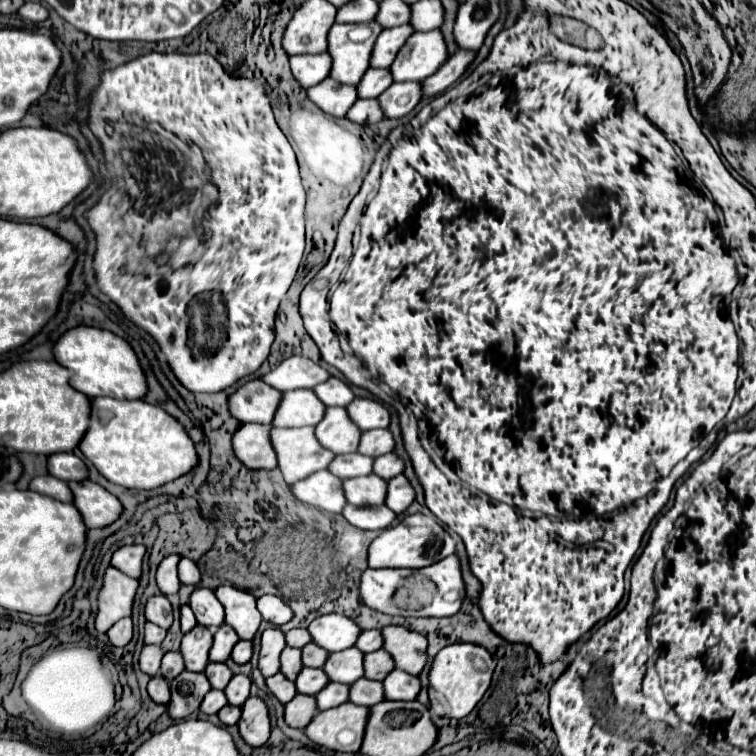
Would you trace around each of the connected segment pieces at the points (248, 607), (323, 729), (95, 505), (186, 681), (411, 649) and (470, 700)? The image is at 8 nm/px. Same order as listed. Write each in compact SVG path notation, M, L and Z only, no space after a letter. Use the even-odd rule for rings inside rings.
M220 586L214 590L216 598L224 604L226 624L230 624L242 640L254 640L262 614L256 608L256 598L234 586Z
M342 704L340 708L330 708L320 712L304 730L306 736L316 742L318 746L330 748L330 750L338 750L338 752L358 752L360 744L362 744L362 736L366 730L366 720L370 716L370 708L368 706L358 706L358 704ZM350 728L356 732L358 740L352 746L342 746L338 742L338 734Z
M70 482L74 506L86 520L88 528L106 528L116 522L124 510L122 502L96 482Z
M184 670L172 680L172 700L168 704L170 718L180 720L194 714L210 688L212 686L204 674Z
M386 626L382 628L384 650L392 654L396 668L408 674L420 674L426 666L426 636L420 632L408 630L404 626Z
M450 644L442 648L430 670L430 710L436 716L448 718L464 718L474 706L482 700L486 690L490 688L494 674L494 658L486 648L478 644Z

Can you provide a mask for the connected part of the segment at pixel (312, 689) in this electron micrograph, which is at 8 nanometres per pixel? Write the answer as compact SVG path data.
M304 668L296 678L296 688L302 694L316 694L328 684L328 676L322 668Z

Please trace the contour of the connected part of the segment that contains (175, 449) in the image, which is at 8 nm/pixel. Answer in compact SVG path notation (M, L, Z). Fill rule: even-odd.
M94 398L92 422L80 442L80 450L110 482L138 490L160 488L186 476L200 464L186 428L164 408L144 400Z

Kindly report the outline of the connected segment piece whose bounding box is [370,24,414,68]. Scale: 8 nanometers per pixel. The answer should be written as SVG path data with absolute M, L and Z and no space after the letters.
M410 24L406 26L396 26L396 28L386 28L374 46L372 52L372 60L370 64L374 68L390 68L390 64L394 62L394 56L398 54L398 50L402 48L402 44L414 34L414 28Z

